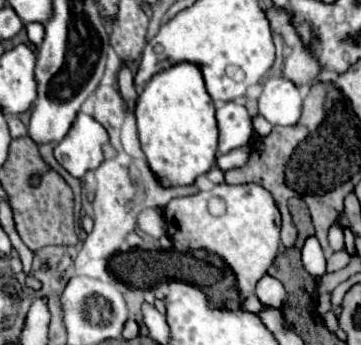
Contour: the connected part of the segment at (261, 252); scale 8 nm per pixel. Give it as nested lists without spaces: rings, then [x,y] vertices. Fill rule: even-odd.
[[[243,183],[243,185],[215,185],[211,191],[199,191],[197,195],[191,197],[177,197],[171,199],[169,205],[163,209],[163,219],[167,223],[167,233],[175,241],[175,245],[183,245],[185,249],[207,249],[211,253],[217,253],[225,259],[225,263],[233,269],[237,277],[237,287],[239,293],[243,295],[243,307],[259,313],[265,309],[265,305],[253,295],[257,281],[267,273],[269,265],[273,263],[277,249],[279,249],[279,229],[281,229],[281,213],[275,205],[275,199],[267,189],[255,183]],[[209,201],[219,201],[221,203],[221,213],[209,209]]]

